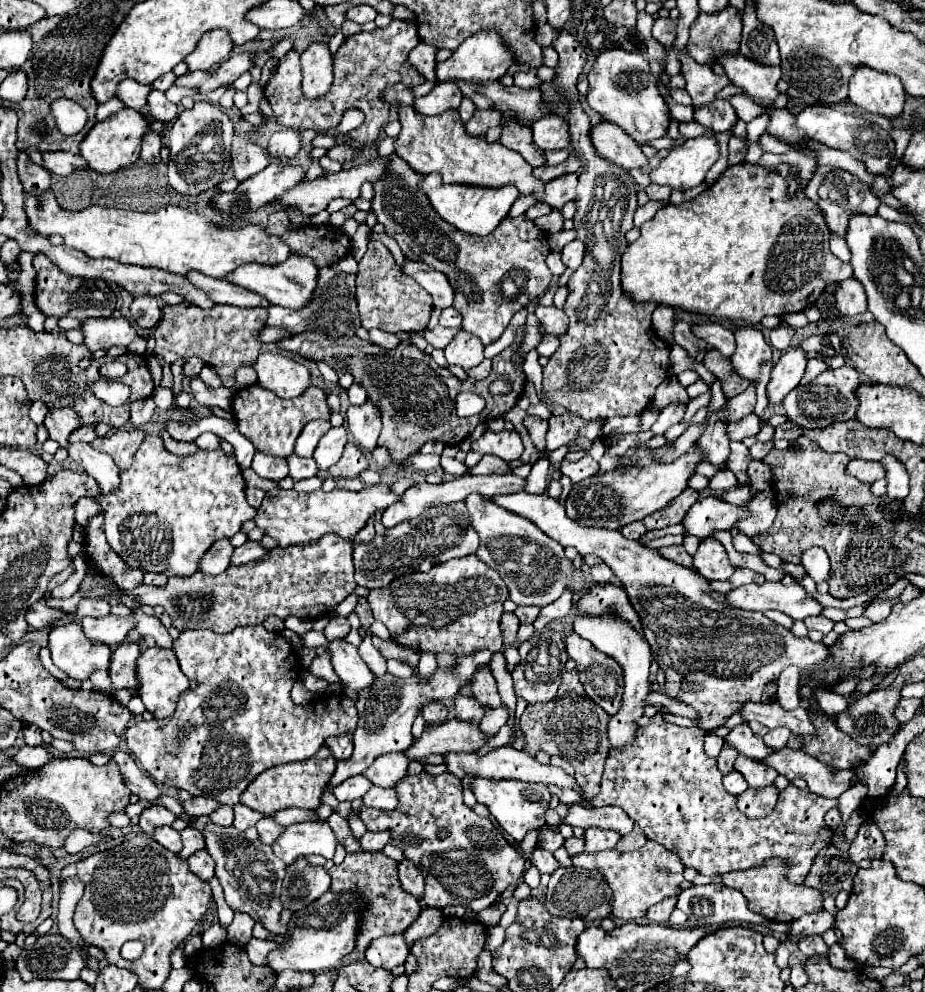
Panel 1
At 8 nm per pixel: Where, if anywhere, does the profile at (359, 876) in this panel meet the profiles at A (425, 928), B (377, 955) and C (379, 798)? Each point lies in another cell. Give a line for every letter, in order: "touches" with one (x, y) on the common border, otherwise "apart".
A: touches (414, 921)
B: touches (380, 937)
C: apart

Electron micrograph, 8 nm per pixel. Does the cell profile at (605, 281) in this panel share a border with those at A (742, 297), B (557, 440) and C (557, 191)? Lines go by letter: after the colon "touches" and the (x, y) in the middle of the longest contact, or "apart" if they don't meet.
A: touches (621, 286)
B: touches (585, 419)
C: touches (577, 186)

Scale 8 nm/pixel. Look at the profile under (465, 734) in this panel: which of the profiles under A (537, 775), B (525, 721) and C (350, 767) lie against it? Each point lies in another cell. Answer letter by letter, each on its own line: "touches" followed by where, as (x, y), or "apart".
A: touches (460, 752)
B: apart
C: touches (410, 745)

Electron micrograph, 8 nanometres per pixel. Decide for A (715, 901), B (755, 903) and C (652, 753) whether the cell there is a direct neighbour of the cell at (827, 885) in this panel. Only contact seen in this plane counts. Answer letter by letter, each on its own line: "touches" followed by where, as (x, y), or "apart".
A: apart
B: touches (815, 889)
C: touches (813, 860)

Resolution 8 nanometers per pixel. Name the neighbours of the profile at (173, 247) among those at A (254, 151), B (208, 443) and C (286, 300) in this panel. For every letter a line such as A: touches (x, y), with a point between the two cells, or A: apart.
A: apart
B: apart
C: touches (257, 263)

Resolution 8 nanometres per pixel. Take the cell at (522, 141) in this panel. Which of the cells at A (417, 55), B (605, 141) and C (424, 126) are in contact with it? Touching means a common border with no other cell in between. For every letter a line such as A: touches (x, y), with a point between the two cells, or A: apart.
A: apart
B: apart
C: touches (516, 151)

